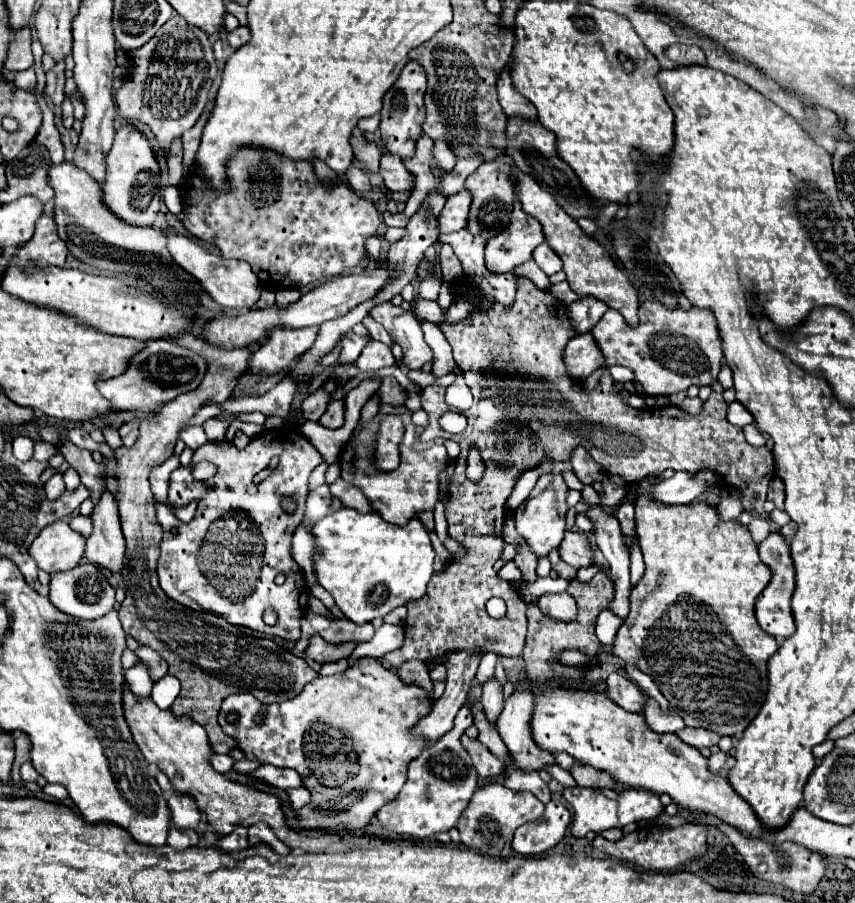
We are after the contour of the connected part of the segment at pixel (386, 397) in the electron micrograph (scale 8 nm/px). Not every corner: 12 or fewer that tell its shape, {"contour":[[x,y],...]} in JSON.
{"contour":[[396,379],[384,381],[378,397],[390,405],[404,405],[404,389]]}

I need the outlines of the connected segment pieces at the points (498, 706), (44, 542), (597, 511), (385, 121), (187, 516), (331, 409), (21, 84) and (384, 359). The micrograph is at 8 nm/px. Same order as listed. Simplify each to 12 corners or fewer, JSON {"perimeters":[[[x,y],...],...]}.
{"perimeters":[[[496,677],[482,683],[482,705],[496,725],[502,711],[502,685]],[[68,521],[46,525],[30,553],[46,573],[70,571],[84,537]],[[590,507],[596,545],[616,593],[608,605],[624,621],[632,591],[630,553],[618,519]],[[408,61],[384,95],[380,137],[412,157],[422,133],[426,73]],[[198,501],[175,511],[176,516],[184,523],[192,520]],[[332,399],[320,423],[328,429],[344,425],[344,399]],[[34,69],[20,71],[14,87],[24,89],[36,83]],[[368,341],[356,367],[376,373],[392,365],[392,351],[380,341]]]}

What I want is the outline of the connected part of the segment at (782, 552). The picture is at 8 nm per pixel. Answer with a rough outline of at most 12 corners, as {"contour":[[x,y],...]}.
{"contour":[[780,533],[760,543],[772,579],[758,597],[760,627],[794,633],[794,565]]}

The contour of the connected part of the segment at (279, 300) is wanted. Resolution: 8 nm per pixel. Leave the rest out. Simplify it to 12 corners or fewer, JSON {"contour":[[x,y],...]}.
{"contour":[[297,289],[275,291],[276,306],[285,308],[297,301],[301,293]]}

